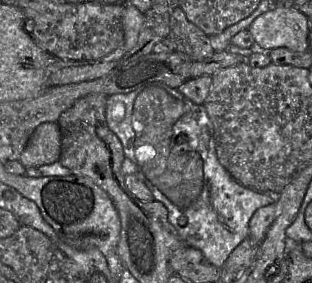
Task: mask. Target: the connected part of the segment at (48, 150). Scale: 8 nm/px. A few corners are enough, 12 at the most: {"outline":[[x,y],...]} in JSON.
{"outline":[[43,123],[18,161],[25,168],[58,162],[58,123]]}

